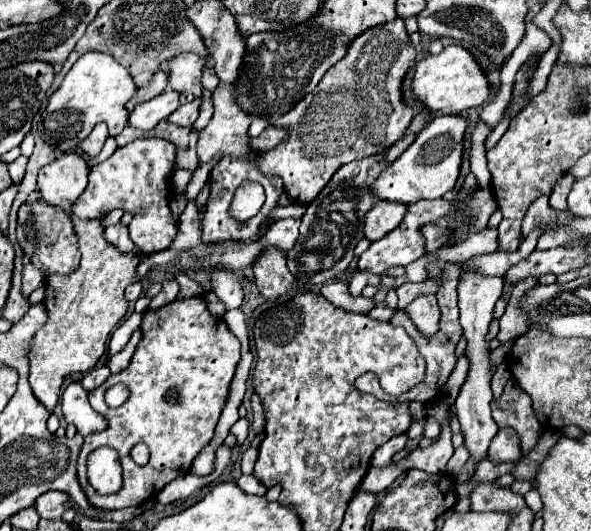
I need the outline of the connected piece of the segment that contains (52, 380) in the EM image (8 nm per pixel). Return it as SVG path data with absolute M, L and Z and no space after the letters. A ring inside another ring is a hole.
M70 209L68 213L78 233L78 251L82 253L82 261L78 271L72 275L56 273L54 277L46 277L44 305L48 311L48 321L34 335L28 349L32 391L50 413L54 413L58 405L64 377L72 371L92 371L100 357L106 353L112 331L128 311L124 289L130 283L146 279L136 273L136 267L140 265L140 253L118 253L118 249L114 249L114 245L104 239L102 219L108 213L102 213L98 221L84 221L74 217Z

